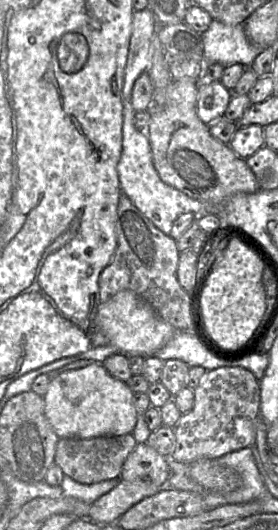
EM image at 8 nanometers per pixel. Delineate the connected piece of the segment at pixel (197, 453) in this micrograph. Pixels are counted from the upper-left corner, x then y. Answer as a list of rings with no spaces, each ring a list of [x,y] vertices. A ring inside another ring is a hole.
[[[220,367],[207,371],[203,381],[194,390],[193,408],[181,414],[176,426],[172,462],[190,463],[201,459],[217,459],[233,451],[250,447],[260,413],[260,381],[242,367]]]

